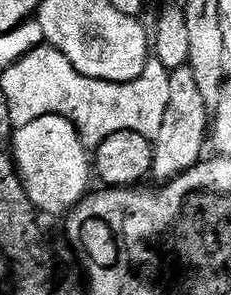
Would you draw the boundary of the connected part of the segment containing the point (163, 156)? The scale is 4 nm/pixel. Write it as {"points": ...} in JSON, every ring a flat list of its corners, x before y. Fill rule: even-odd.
{"points":[[187,65,170,71,171,89,167,100,167,109,163,112,163,125,153,139,152,178,157,181,168,181,182,175,186,169,202,162,201,150,207,147,207,134,211,129,210,108,203,93,199,93,199,84,195,82,195,73]]}

